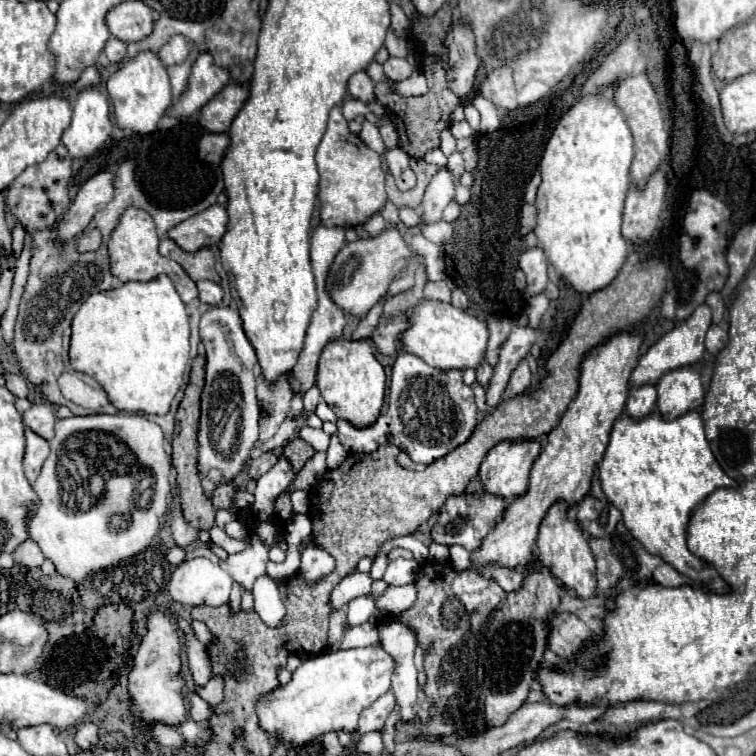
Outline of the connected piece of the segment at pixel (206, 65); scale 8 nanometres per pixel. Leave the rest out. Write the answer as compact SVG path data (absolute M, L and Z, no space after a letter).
M202 52L192 66L190 86L180 96L180 100L168 110L168 116L190 116L196 114L216 92L220 92L228 82L232 82L230 72L220 68L210 52Z

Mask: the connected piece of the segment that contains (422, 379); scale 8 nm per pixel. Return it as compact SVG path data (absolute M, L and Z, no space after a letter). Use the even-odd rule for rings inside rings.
M400 352L392 368L388 414L378 416L372 426L362 430L340 420L338 438L348 452L374 452L378 444L392 444L404 450L414 462L432 464L464 444L472 436L476 424L474 392L462 382L460 370L442 372L428 366L418 356Z

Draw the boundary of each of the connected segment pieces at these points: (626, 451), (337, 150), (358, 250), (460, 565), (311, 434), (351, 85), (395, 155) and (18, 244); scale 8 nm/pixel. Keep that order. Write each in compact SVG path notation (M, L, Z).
M652 412L644 420L622 414L612 428L610 442L598 464L598 474L606 498L622 512L624 526L648 552L660 556L696 586L704 586L716 594L728 594L732 590L718 572L692 554L686 544L688 522L694 508L714 490L738 486L716 462L698 412L688 412L672 422L662 420L658 412Z
M334 106L330 110L328 132L316 150L316 164L320 172L318 200L322 226L360 226L386 204L386 172L382 172L382 158L348 129L348 122L342 116L342 106Z
M394 226L384 230L380 236L346 242L328 270L330 272L326 278L328 296L332 296L334 304L340 310L346 310L348 314L362 318L376 304L376 300L386 294L390 282L406 266L408 258L412 258L412 250L404 242L398 228Z
M458 544L450 546L450 560L452 560L452 564L454 564L456 570L464 570L464 568L470 566L470 556L468 556L468 552L466 552L462 546L458 546Z
M304 424L302 430L300 430L300 438L306 440L316 452L326 450L328 444L330 444L330 436L326 436L324 430L316 430L316 428L310 428L310 426L306 426L306 424Z
M358 72L358 74L354 74L354 76L350 78L350 82L348 82L348 92L350 92L356 100L360 100L360 102L364 102L364 104L376 102L374 82L368 78L366 72Z
M394 148L386 152L386 164L388 164L388 172L396 178L410 166L410 156L404 150Z
M16 222L14 228L12 228L12 238L14 238L12 248L14 248L14 256L16 256L16 258L20 256L20 250L22 250L22 244L24 244L24 236L26 236L24 226L22 226L20 222Z

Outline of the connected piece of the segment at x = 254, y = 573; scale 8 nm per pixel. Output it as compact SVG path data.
M254 532L248 534L246 542L248 546L244 552L232 554L226 560L226 570L232 576L232 580L240 586L242 592L252 590L254 580L266 574L266 564L268 564L268 550Z

